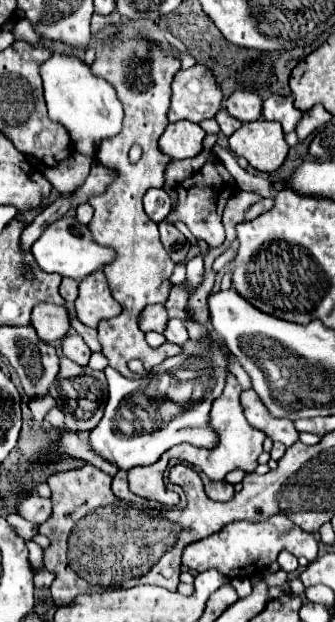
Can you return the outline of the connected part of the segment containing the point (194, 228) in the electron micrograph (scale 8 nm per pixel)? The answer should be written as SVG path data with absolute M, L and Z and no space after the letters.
M212 157L200 167L198 173L194 173L192 177L188 177L176 185L178 201L176 201L174 209L168 213L166 221L168 223L182 221L198 241L206 241L210 247L220 247L224 243L222 211L224 211L228 199L232 197L232 193L234 193L232 175L224 169L224 163L218 157Z

